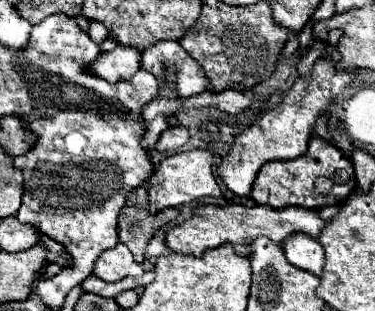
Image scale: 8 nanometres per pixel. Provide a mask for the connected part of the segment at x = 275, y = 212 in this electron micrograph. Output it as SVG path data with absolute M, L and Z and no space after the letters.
M234 203L226 207L204 205L204 207L198 207L188 221L176 225L174 229L166 233L166 245L174 251L200 255L204 249L214 249L224 243L230 243L238 255L248 257L252 253L250 243L258 239L260 235L282 245L294 233L304 233L304 235L310 235L312 239L318 239L318 233L322 233L324 227L326 227L326 221L318 215L318 211L310 211L302 207L272 209L272 207L262 207L262 205L246 207L246 205L234 205Z

